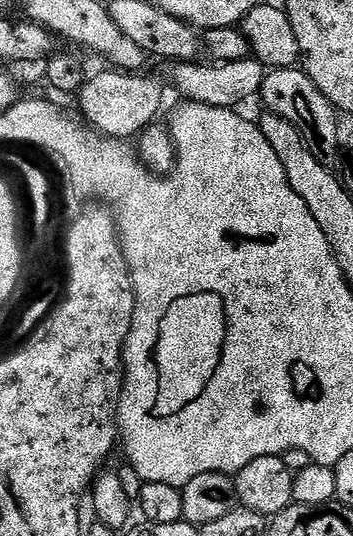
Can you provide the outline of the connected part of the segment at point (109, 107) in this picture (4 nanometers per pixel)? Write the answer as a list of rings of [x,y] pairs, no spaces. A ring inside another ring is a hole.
[[[106,70],[92,74],[77,93],[83,117],[94,130],[108,138],[124,141],[136,138],[156,120],[154,118],[165,97],[165,85],[159,78],[149,77],[147,73]]]

